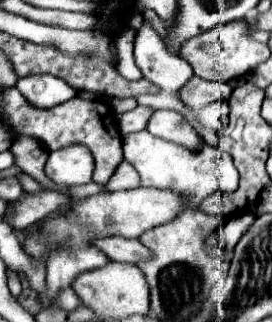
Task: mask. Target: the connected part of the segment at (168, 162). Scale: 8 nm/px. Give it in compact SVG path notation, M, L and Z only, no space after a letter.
M142 130L124 136L124 158L138 170L140 186L174 190L174 194L182 194L182 198L186 198L184 208L198 208L200 202L216 190L234 192L238 188L238 170L234 168L232 158L224 150L206 144L198 150L188 150Z

